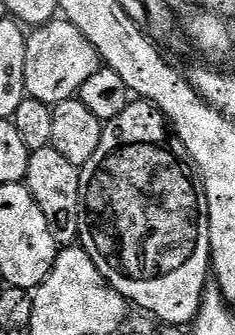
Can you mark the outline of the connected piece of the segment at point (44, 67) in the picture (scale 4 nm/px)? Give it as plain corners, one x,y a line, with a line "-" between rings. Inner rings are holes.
64,17
35,26
26,40
24,57
27,96
51,105
75,98
84,81
88,81
88,77
92,77
99,66
98,50
90,44
88,37
84,37
84,33
80,33
80,29
76,29
76,25

